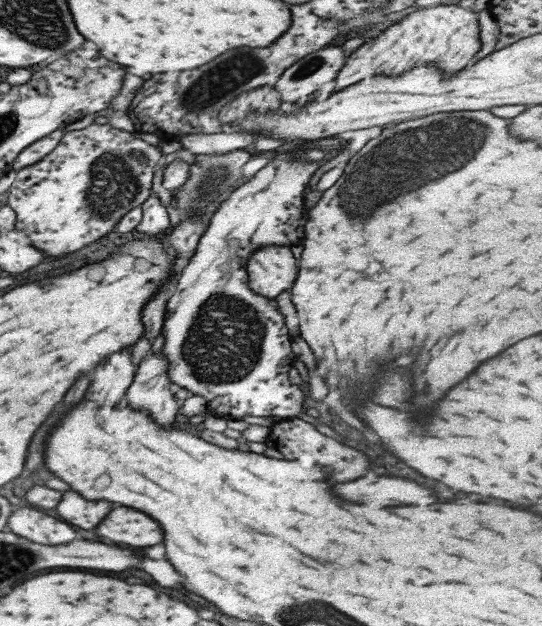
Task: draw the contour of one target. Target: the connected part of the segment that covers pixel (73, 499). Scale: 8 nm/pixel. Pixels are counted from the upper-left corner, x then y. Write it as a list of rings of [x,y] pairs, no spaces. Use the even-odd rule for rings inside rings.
[[[64,492],[62,502],[56,506],[56,512],[62,520],[76,524],[84,530],[92,530],[106,518],[110,508],[112,508],[110,502],[104,500],[92,502],[92,500],[84,500],[76,492]]]

